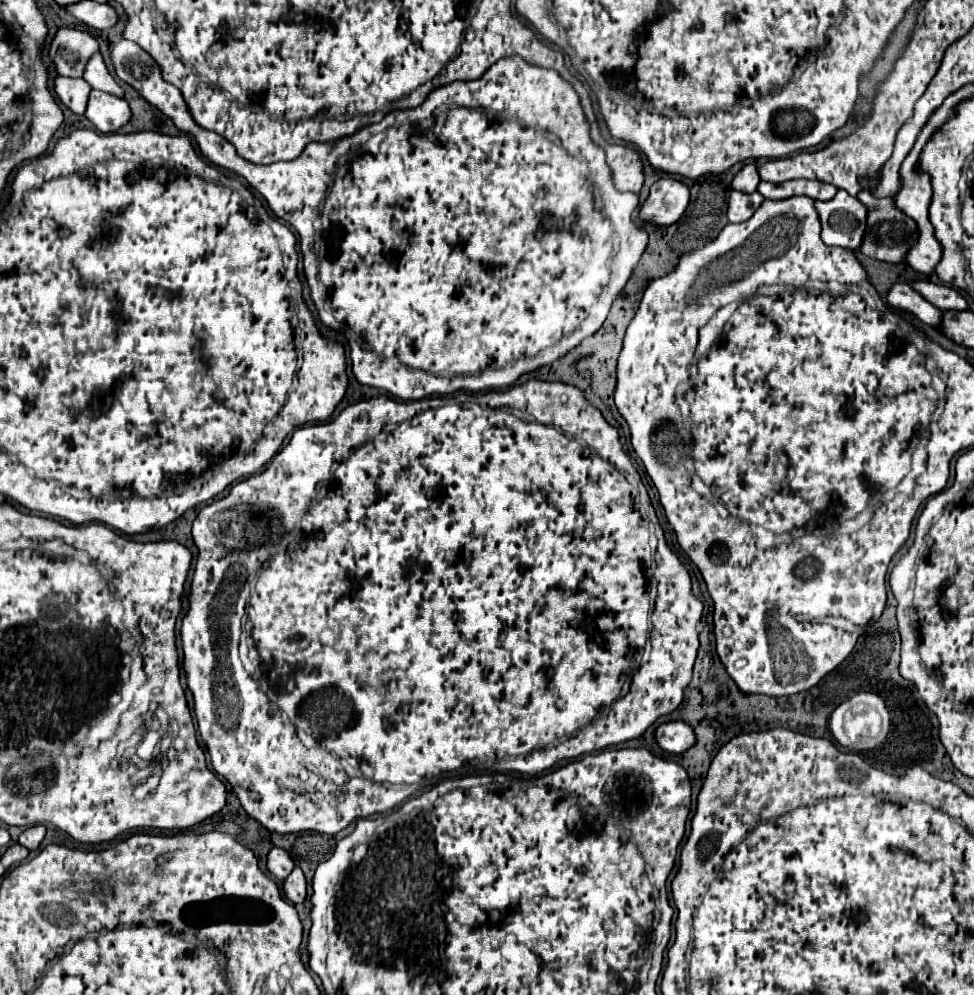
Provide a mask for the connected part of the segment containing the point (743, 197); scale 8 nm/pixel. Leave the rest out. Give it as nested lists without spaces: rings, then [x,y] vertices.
[[[731,192],[729,196],[729,208],[727,208],[727,218],[729,222],[745,222],[753,216],[753,212],[759,208],[763,202],[763,196],[759,192],[743,194],[743,192]]]

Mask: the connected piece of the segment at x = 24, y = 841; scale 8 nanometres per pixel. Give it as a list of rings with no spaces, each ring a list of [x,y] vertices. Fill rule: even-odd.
[[[31,826],[19,836],[19,844],[29,848],[29,850],[37,850],[43,836],[45,836],[45,826]]]

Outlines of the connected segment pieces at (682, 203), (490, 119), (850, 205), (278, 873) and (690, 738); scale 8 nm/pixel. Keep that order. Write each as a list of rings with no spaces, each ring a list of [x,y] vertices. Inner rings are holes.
[[[661,178],[651,186],[649,198],[639,210],[641,222],[653,222],[655,226],[675,224],[687,210],[689,188],[673,178]]]
[[[119,40],[111,48],[111,62],[113,62],[115,74],[119,80],[133,86],[151,106],[159,108],[165,116],[169,116],[179,130],[191,134],[195,138],[195,142],[199,144],[201,154],[211,164],[241,174],[267,200],[273,214],[287,220],[297,232],[313,232],[313,218],[319,214],[319,208],[323,206],[321,228],[315,232],[315,240],[313,240],[313,250],[319,260],[319,280],[327,290],[329,304],[335,312],[337,322],[347,324],[357,336],[361,336],[359,340],[363,340],[365,344],[371,346],[369,350],[365,348],[365,344],[361,344],[361,346],[357,344],[357,348],[353,348],[353,352],[351,352],[353,374],[361,384],[383,388],[383,390],[399,396],[401,400],[409,402],[409,400],[421,400],[427,396],[445,396],[445,394],[453,394],[457,390],[483,392],[483,390],[493,390],[493,388],[505,388],[505,386],[513,384],[521,374],[531,372],[543,364],[551,364],[553,360],[561,358],[571,348],[575,348],[583,338],[587,338],[599,330],[599,326],[603,324],[603,320],[609,314],[611,302],[615,300],[615,296],[621,292],[621,288],[629,280],[631,270],[635,268],[637,260],[641,258],[641,254],[647,246],[647,234],[639,228],[639,224],[633,218],[639,198],[637,198],[637,194],[617,192],[611,186],[611,170],[605,164],[603,150],[599,150],[589,140],[587,120],[581,112],[579,98],[577,98],[575,90],[555,70],[531,66],[519,56],[511,56],[511,58],[503,58],[503,60],[495,62],[479,80],[455,82],[455,84],[443,86],[439,90],[433,90],[427,96],[427,102],[423,102],[423,106],[419,106],[415,110],[397,110],[395,114],[389,114],[387,120],[381,120],[375,126],[367,126],[359,134],[355,134],[351,138],[343,138],[343,142],[337,142],[335,146],[311,142],[299,158],[295,158],[291,162],[275,162],[275,164],[267,164],[267,166],[259,166],[259,164],[253,164],[253,162],[237,156],[235,148],[225,138],[221,138],[215,132],[203,130],[199,124],[195,124],[189,110],[187,110],[187,104],[183,102],[181,92],[175,86],[163,82],[161,70],[155,64],[155,60],[143,48],[139,48],[135,42]],[[569,218],[575,220],[575,224],[577,224],[575,226],[577,228],[575,240],[585,240],[585,234],[595,236],[593,244],[585,244],[587,254],[577,252],[579,248],[577,248],[577,244],[573,244],[573,236],[569,230],[569,222],[571,222]]]
[[[845,190],[829,202],[815,202],[815,210],[821,220],[821,240],[829,246],[841,246],[857,250],[863,240],[867,208]]]
[[[271,848],[271,852],[267,854],[267,870],[279,880],[287,878],[287,872],[291,872],[293,866],[295,864],[291,856],[283,848]]]
[[[681,720],[663,722],[655,730],[655,740],[661,750],[681,754],[695,744],[695,734],[693,734],[693,728]]]

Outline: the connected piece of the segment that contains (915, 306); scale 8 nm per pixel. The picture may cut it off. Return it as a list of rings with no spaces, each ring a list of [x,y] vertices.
[[[893,284],[887,292],[887,302],[893,308],[905,310],[913,316],[917,316],[921,322],[937,328],[939,326],[939,318],[941,318],[941,310],[931,306],[921,294],[917,294],[909,284]]]

